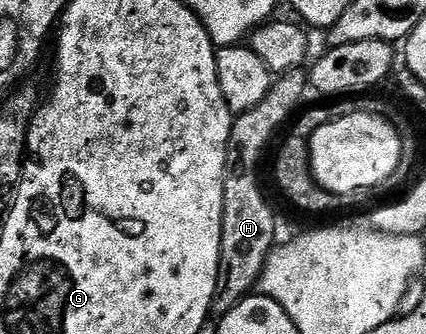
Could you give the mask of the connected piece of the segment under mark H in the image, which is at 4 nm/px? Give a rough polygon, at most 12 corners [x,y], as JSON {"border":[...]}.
{"border":[[280,74],[232,122],[212,316],[258,288],[276,246],[259,162],[309,91]]}

